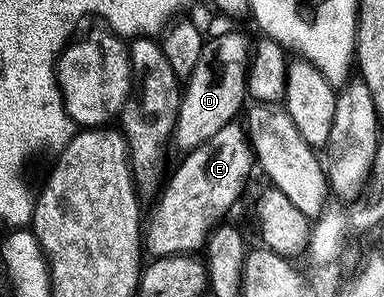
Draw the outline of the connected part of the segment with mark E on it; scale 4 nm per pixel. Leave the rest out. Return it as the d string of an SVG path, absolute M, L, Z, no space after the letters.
M237 121L223 125L213 137L184 157L186 159L174 169L161 200L150 215L148 212L143 227L143 247L153 257L200 252L213 228L236 205L237 198L245 191L249 174L255 171L250 136Z

